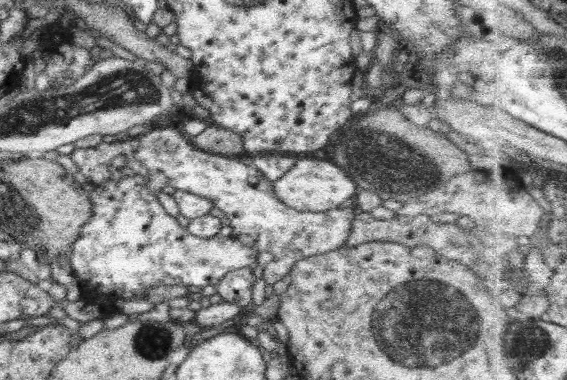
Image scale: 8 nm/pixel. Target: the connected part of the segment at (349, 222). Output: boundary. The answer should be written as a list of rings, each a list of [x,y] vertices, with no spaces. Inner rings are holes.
[[[176,126],[152,127],[148,133],[128,137],[122,141],[111,139],[110,142],[106,142],[104,139],[94,148],[78,148],[69,154],[76,166],[78,166],[78,170],[96,185],[104,183],[110,177],[112,159],[120,155],[126,158],[134,156],[136,160],[142,161],[146,167],[146,176],[152,178],[152,180],[154,180],[154,176],[160,178],[161,191],[164,186],[173,186],[176,190],[203,196],[203,198],[214,202],[215,208],[220,209],[230,219],[233,239],[245,244],[245,246],[251,246],[260,253],[269,252],[274,257],[274,260],[265,266],[264,276],[262,276],[268,285],[274,285],[282,280],[284,276],[290,273],[296,262],[346,245],[358,213],[355,207],[337,207],[333,212],[323,211],[320,213],[317,211],[295,210],[283,204],[274,195],[272,181],[252,165],[242,163],[239,158],[228,158],[224,155],[198,149],[187,135],[176,129]]]

